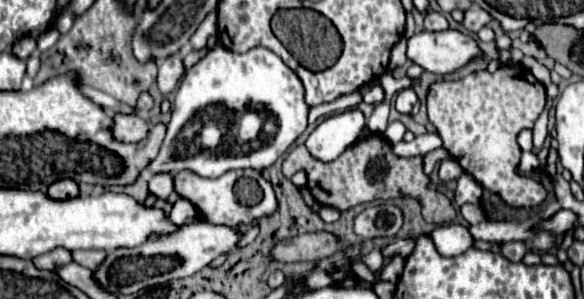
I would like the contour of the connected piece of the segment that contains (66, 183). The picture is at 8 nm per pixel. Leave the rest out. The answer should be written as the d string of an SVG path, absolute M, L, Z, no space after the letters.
M61 179L53 185L49 185L51 199L69 199L69 197L77 197L77 195L79 195L79 187L73 179Z

